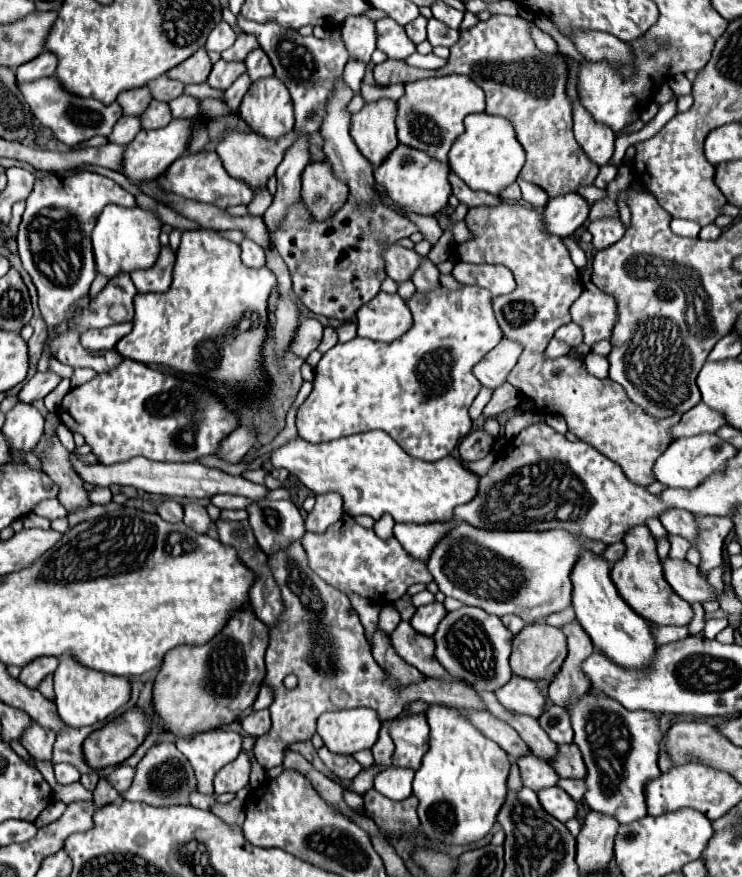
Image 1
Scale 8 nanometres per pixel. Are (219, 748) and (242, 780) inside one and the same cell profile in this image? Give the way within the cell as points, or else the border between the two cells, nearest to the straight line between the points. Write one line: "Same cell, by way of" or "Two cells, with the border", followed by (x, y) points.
Two cells, with the border (215, 794), (213, 781), (216, 777), (216, 774), (224, 766), (226, 766), (226, 764), (233, 762), (243, 751)

